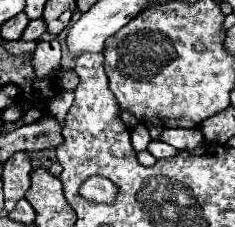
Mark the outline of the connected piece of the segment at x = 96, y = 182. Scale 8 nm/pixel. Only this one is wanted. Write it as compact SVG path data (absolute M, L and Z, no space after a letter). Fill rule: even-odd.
M90 176L82 186L80 186L80 194L90 200L90 202L110 202L110 200L116 200L118 196L118 188L108 180L108 178L102 178L102 176Z

